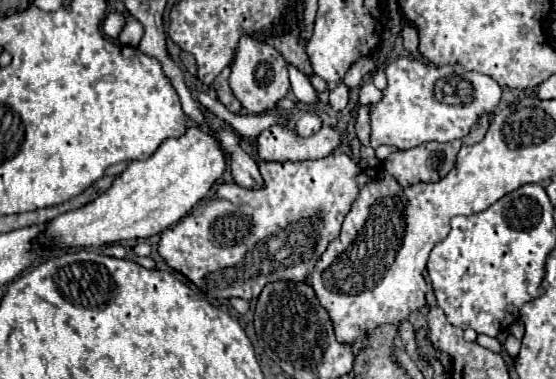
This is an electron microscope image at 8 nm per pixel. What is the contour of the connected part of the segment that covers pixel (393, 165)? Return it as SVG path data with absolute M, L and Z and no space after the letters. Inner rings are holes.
M427 144L393 152L383 166L401 186L409 186L413 182L433 182L437 178L437 168L431 162L431 150Z

